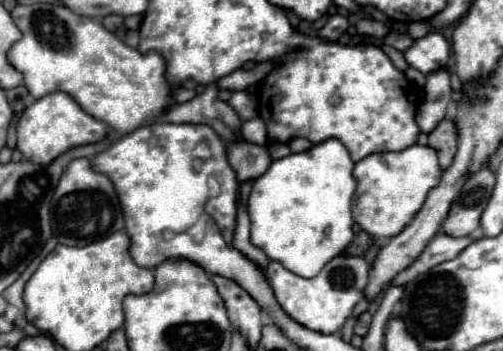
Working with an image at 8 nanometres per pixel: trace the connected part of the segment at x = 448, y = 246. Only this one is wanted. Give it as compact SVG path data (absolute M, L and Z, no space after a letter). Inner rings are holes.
M438 232L432 238L432 242L428 244L428 248L420 254L420 258L412 266L408 266L404 272L400 272L392 284L406 284L412 278L416 278L418 274L424 274L424 270L430 270L432 266L438 266L440 262L448 262L448 260L456 258L472 242L474 242L472 236L454 238L454 236L444 234L444 232Z

